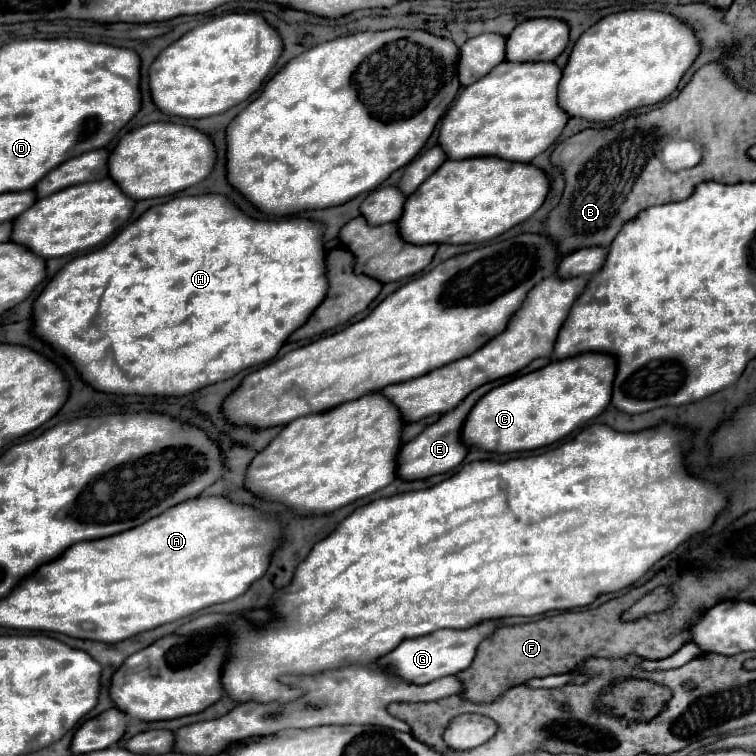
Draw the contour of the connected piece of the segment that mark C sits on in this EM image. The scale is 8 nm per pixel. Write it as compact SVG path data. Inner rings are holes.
M586 352L512 378L510 382L492 388L474 404L462 424L460 440L468 448L484 448L500 454L550 446L584 426L610 404L614 374L616 360L612 356Z

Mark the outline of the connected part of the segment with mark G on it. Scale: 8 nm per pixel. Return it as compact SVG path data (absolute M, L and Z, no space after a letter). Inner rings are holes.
M486 620L486 622L480 622L466 630L438 630L428 636L404 640L398 648L394 648L386 656L382 656L378 662L382 668L392 668L396 676L400 676L408 682L416 682L416 684L432 682L436 678L442 678L448 674L458 674L470 666L478 644L494 634L496 624L498 624L496 620Z

